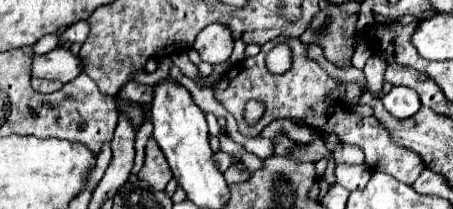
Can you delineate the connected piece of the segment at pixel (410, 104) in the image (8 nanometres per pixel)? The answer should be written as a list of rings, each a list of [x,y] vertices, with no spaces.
[[[394,86],[384,98],[382,98],[386,110],[396,116],[398,120],[410,118],[420,110],[420,98],[414,90],[410,88],[402,88],[402,86]]]

